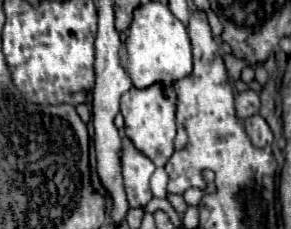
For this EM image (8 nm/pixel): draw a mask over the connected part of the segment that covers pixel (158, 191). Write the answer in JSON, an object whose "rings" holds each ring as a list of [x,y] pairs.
{"rings":[[[156,168],[156,172],[152,174],[150,178],[150,188],[152,188],[152,194],[156,198],[166,198],[166,184],[168,184],[168,174],[164,168]]]}

